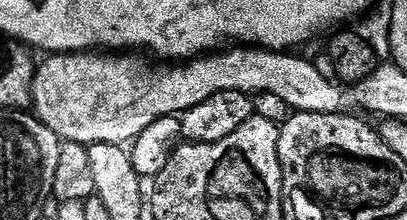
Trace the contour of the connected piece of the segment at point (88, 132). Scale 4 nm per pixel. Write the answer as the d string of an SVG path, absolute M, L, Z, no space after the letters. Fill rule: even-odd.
M231 47L226 51L216 52L214 55L204 55L198 59L192 59L186 63L176 64L174 67L167 67L171 69L150 69L145 62L142 61L142 56L139 55L108 55L103 51L88 51L85 53L53 53L44 56L38 62L35 70L35 83L31 90L31 97L33 100L33 113L38 117L39 122L45 127L49 127L49 131L53 131L59 136L60 142L72 141L78 145L86 145L88 147L93 145L100 145L101 143L109 143L110 145L126 146L128 143L134 142L136 137L141 135L141 131L145 131L145 127L149 127L157 119L162 117L174 117L187 113L193 107L197 107L197 103L205 103L205 99L210 99L212 95L217 95L221 91L241 91L248 95L256 95L258 93L272 93L278 98L285 101L291 111L297 113L342 113L348 108L349 97L345 92L344 86L338 80L326 77L317 66L311 61L306 61L303 57L295 57L294 52L291 51L276 51L274 49L261 49L258 47Z

